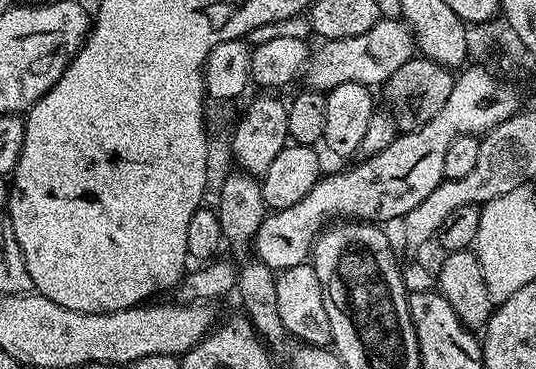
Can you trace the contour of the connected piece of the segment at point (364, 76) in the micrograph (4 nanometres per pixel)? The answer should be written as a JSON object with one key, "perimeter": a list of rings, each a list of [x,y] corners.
{"perimeter":[[[382,16],[367,32],[360,36],[347,36],[346,38],[331,38],[320,43],[321,47],[314,49],[309,56],[309,64],[303,75],[308,89],[327,92],[331,88],[339,88],[339,84],[363,84],[370,88],[384,87],[385,81],[395,73],[398,68],[403,68],[407,60],[415,56],[415,39],[412,30],[400,17]]]}

